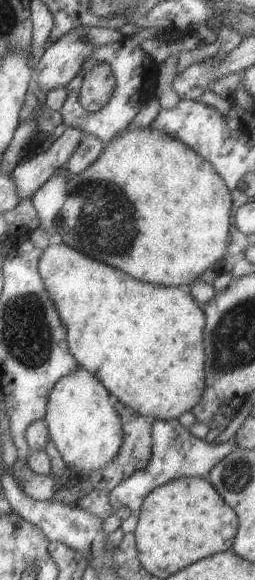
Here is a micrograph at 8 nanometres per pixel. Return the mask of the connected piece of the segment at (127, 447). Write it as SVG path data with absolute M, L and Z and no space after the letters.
M115 400L114 405L123 429L123 438L120 449L107 464L104 464L104 467L92 470L87 477L87 480L92 484L92 487L94 487L93 489L108 493L110 493L119 483L126 481L126 479L135 471L138 471L149 464L153 444L153 437L151 434L153 430L153 417L145 416L134 411L131 407L125 406L120 400Z

